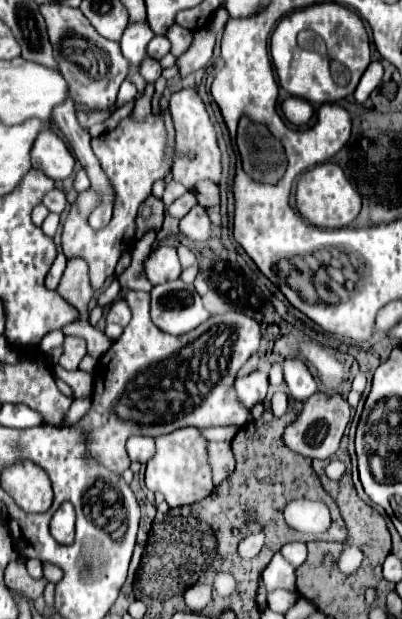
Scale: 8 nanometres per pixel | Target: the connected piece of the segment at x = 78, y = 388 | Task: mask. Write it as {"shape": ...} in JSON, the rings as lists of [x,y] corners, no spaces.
{"shape":[[[54,366],[52,372],[54,372],[54,376],[60,376],[60,378],[74,390],[74,398],[82,398],[82,396],[88,396],[88,394],[90,394],[92,384],[94,384],[92,374],[82,372],[82,370],[78,370],[78,372],[68,372],[68,370],[64,370],[62,366]]]}

